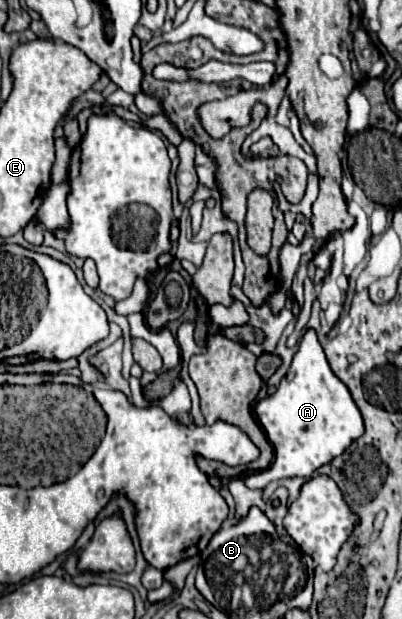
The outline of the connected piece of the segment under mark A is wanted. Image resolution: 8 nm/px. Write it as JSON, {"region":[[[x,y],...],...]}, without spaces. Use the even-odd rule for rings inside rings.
{"region":[[[314,328],[304,332],[288,374],[270,398],[256,404],[256,414],[274,446],[274,462],[268,470],[246,476],[248,488],[264,488],[272,480],[290,476],[310,478],[314,470],[342,454],[364,432],[360,410],[348,388],[330,370]]]}

